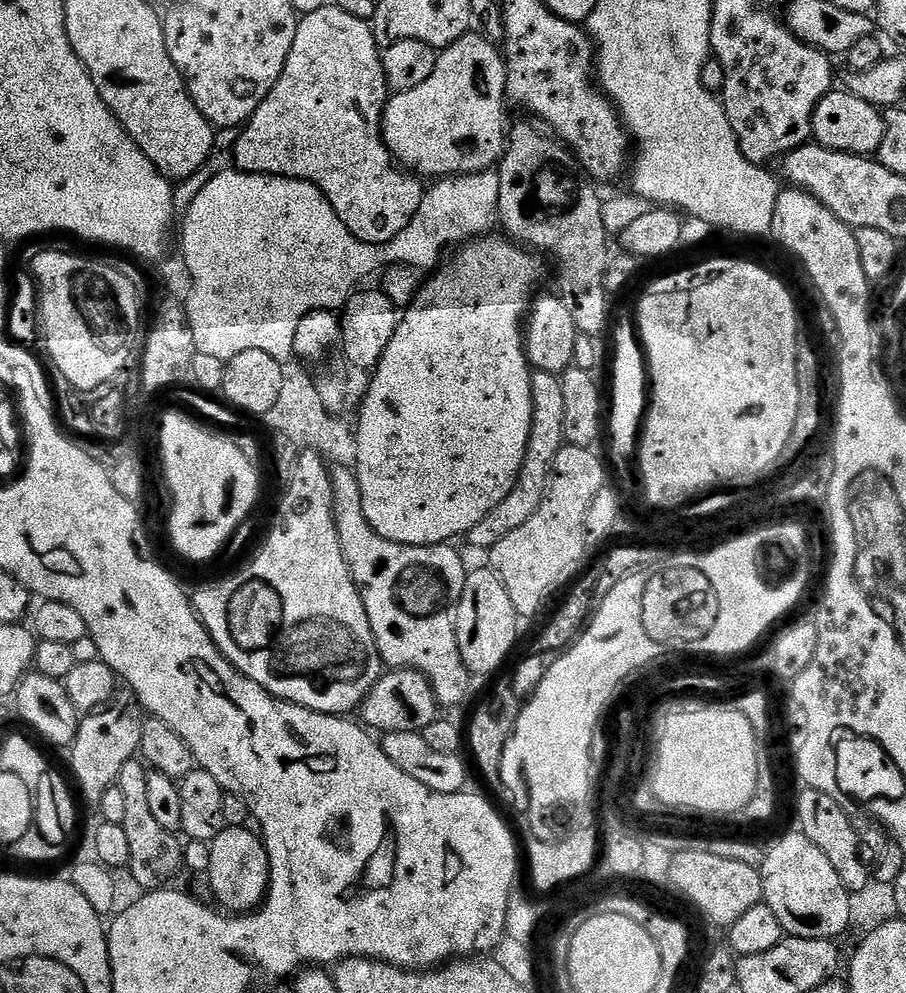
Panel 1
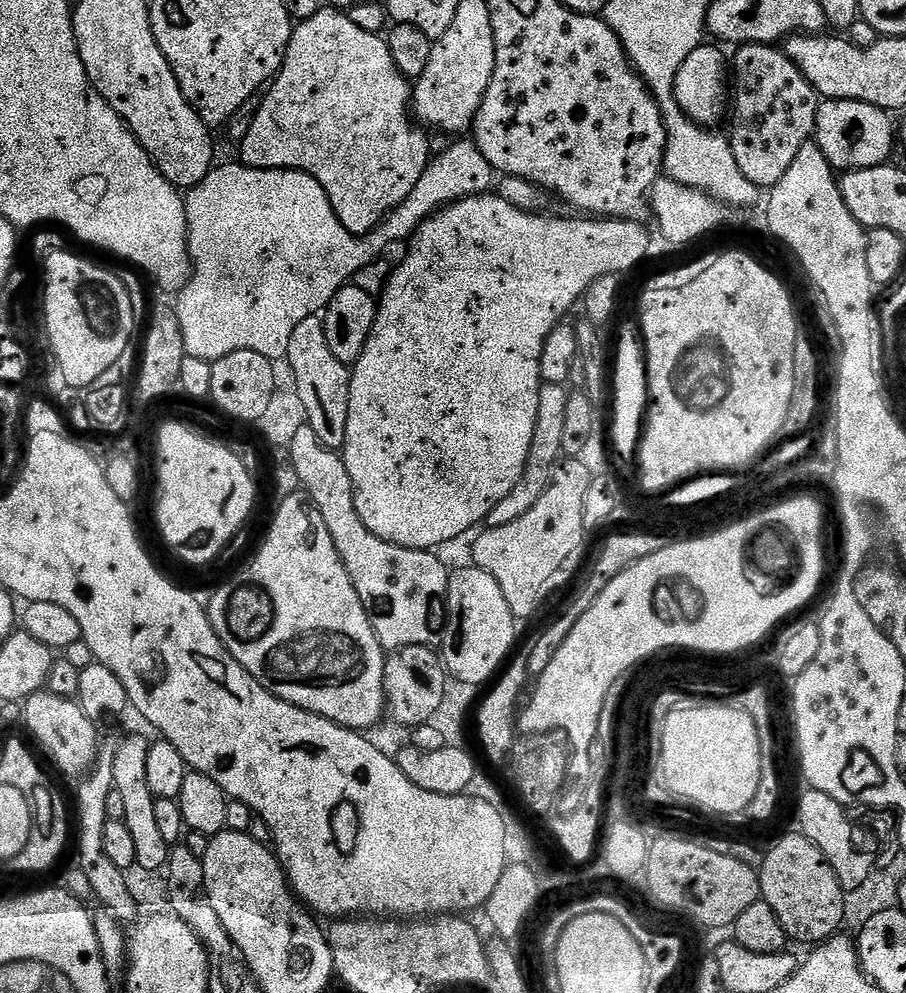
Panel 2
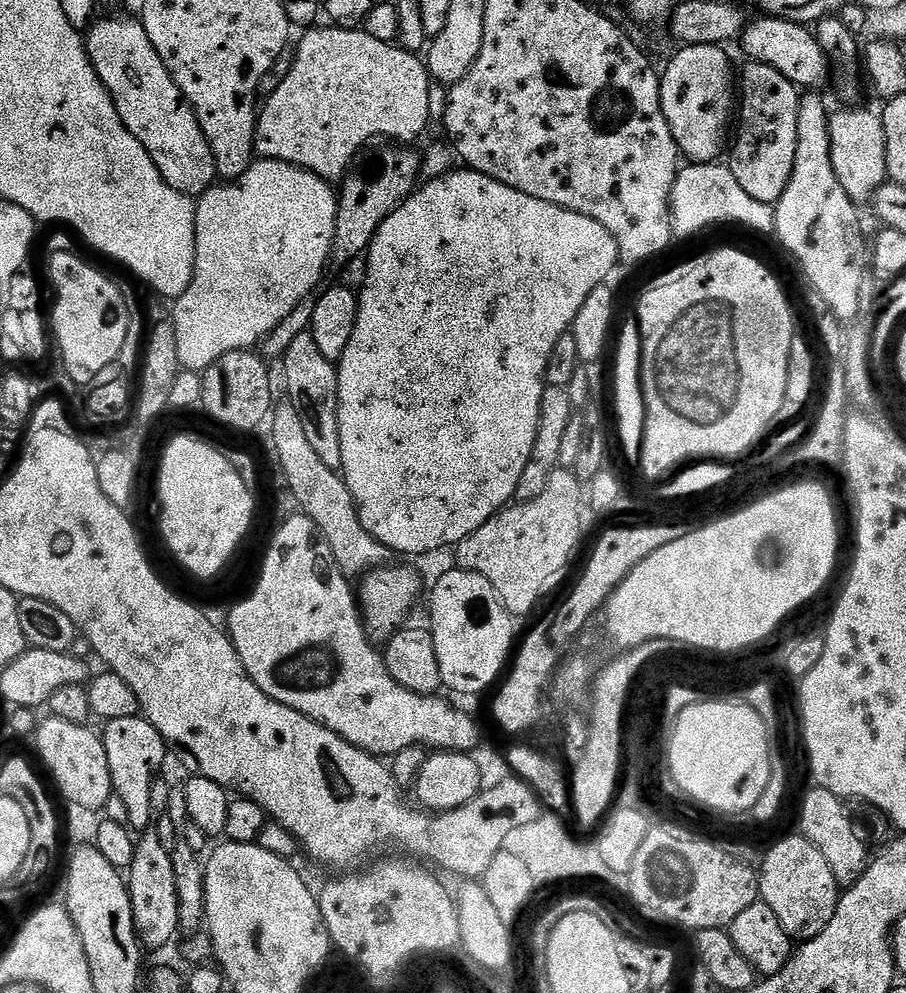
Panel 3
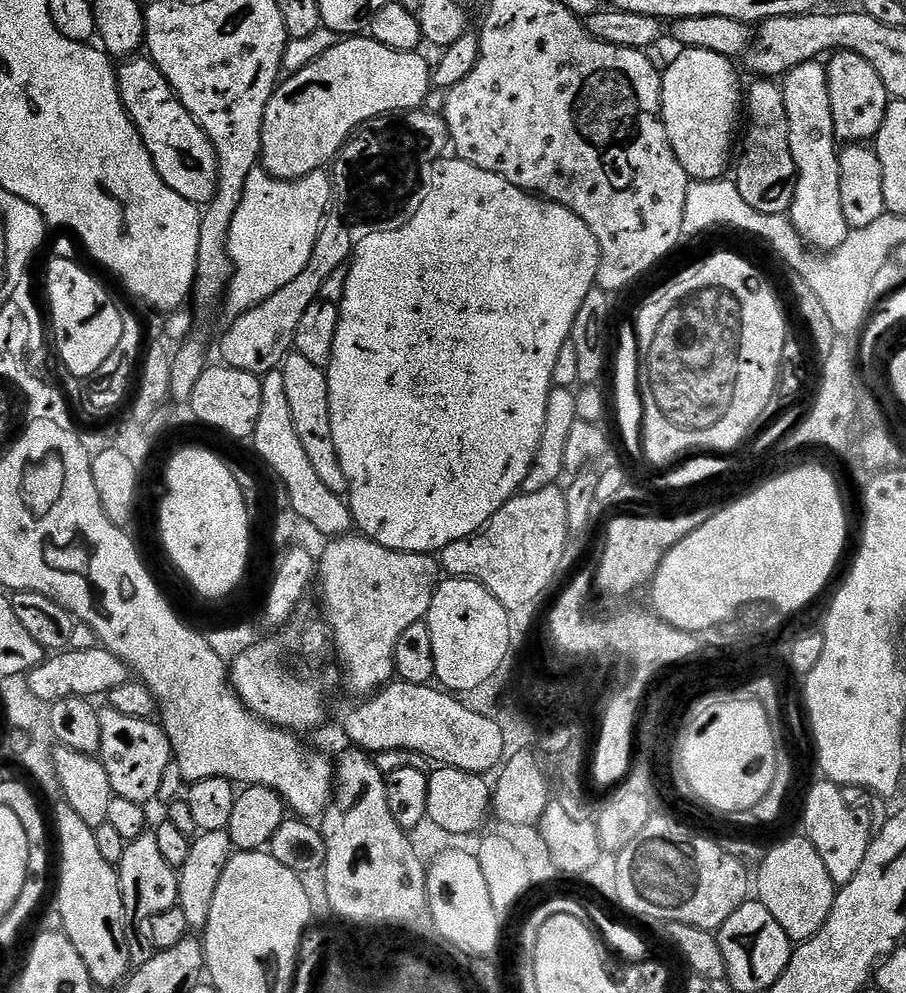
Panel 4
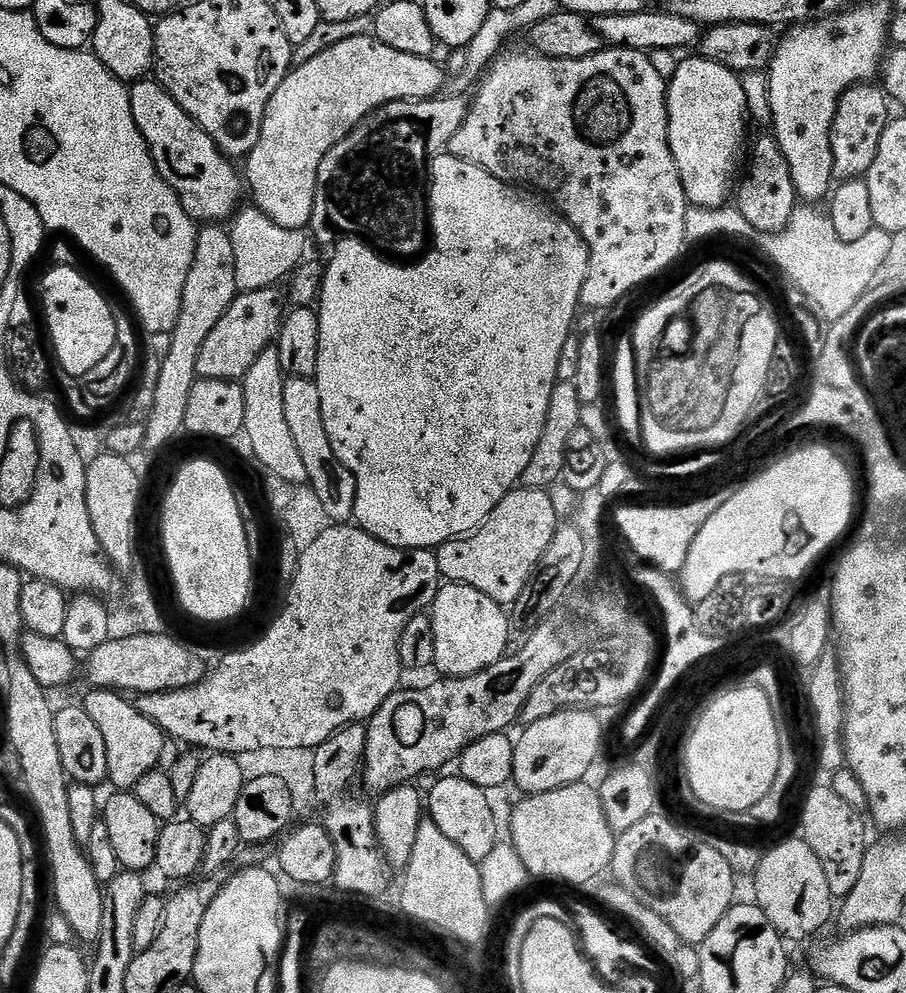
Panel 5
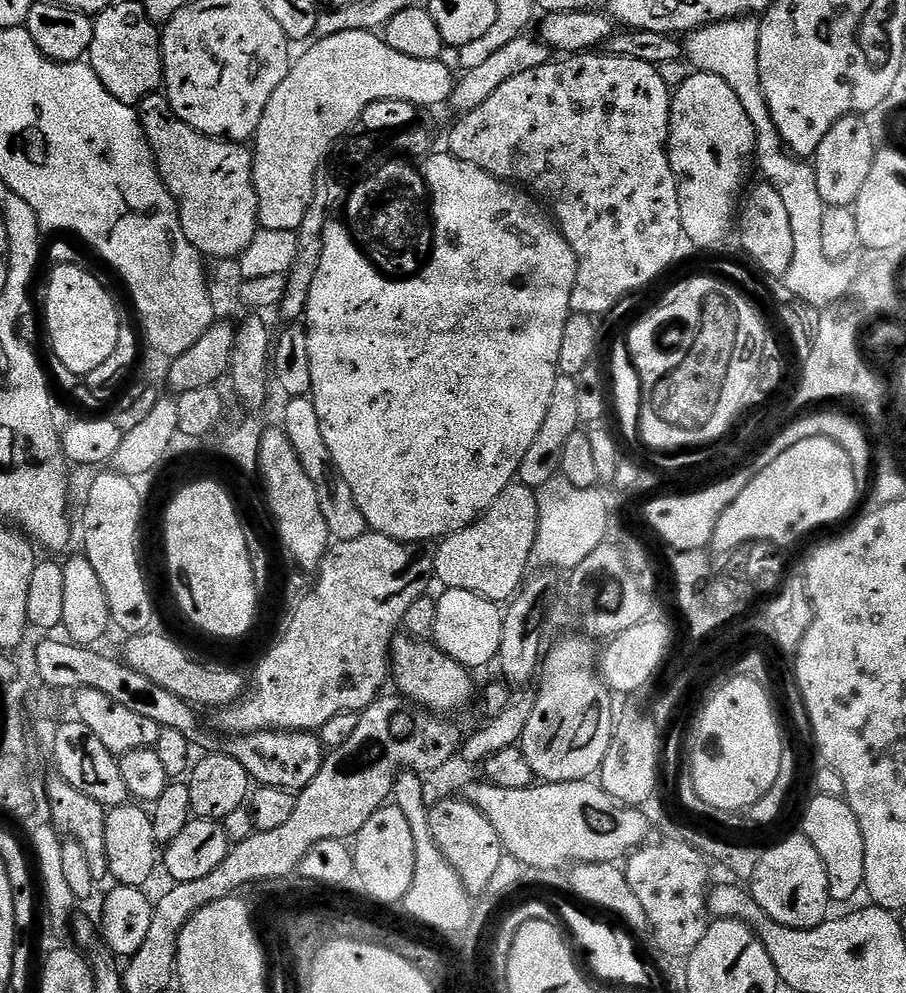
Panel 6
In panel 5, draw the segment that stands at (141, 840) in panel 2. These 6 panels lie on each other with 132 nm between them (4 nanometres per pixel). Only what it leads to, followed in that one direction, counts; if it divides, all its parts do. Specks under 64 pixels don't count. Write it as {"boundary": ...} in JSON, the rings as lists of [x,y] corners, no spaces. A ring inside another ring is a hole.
{"boundary":[[[92,688],[85,694],[82,707],[98,726],[98,734],[102,734],[102,743],[106,746],[107,783],[113,784],[113,789],[135,789],[151,772],[157,771],[166,739],[164,731],[137,710],[127,695],[110,688]]]}

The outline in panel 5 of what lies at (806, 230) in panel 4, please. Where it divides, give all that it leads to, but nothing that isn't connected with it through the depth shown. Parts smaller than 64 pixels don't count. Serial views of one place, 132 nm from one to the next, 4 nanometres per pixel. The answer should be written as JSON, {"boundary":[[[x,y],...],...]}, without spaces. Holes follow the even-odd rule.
{"boundary":[[[876,4],[869,8],[853,6],[836,16],[798,24],[785,32],[788,33],[781,40],[779,37],[772,63],[766,69],[772,111],[770,128],[790,166],[797,197],[804,202],[820,202],[816,200],[829,195],[827,184],[834,180],[830,130],[838,102],[856,84],[877,79],[890,44],[890,12]]]}

